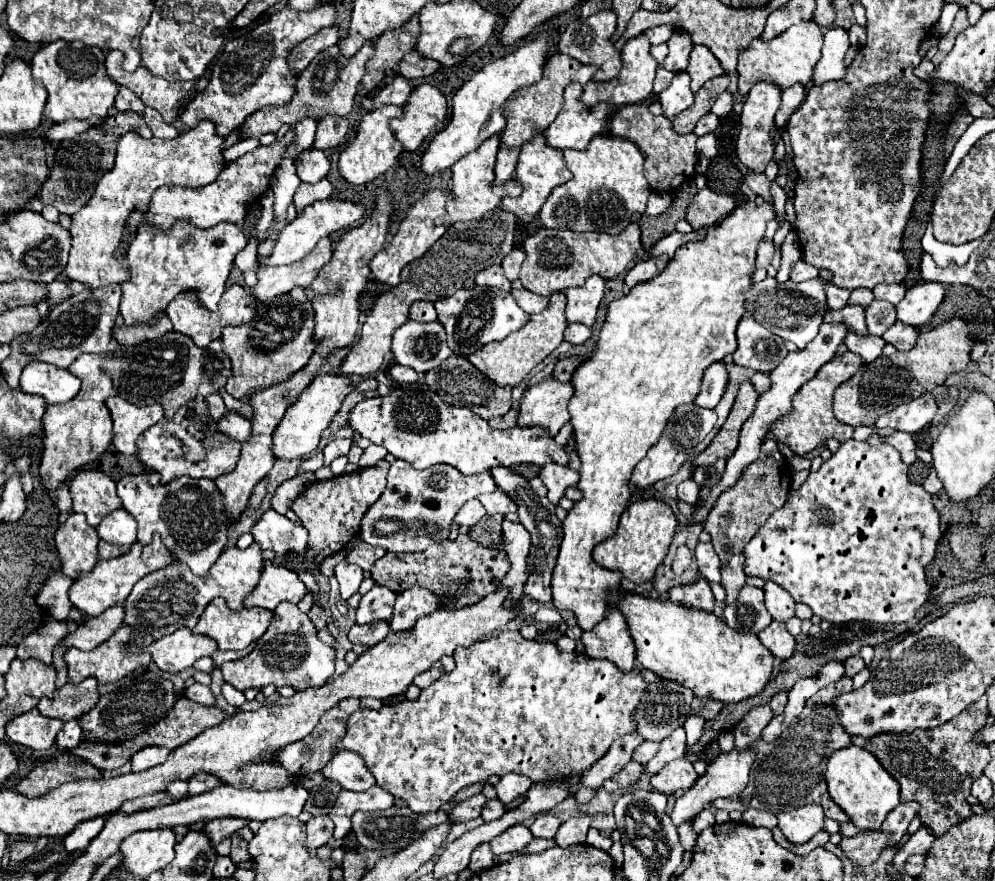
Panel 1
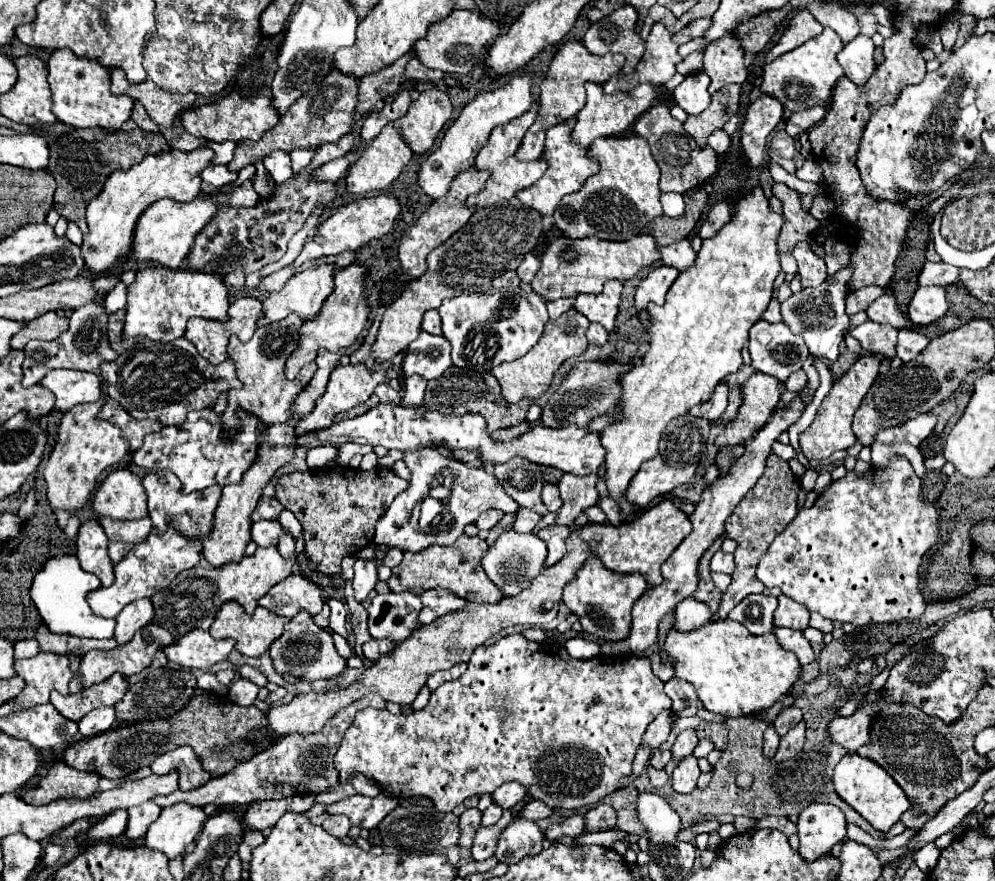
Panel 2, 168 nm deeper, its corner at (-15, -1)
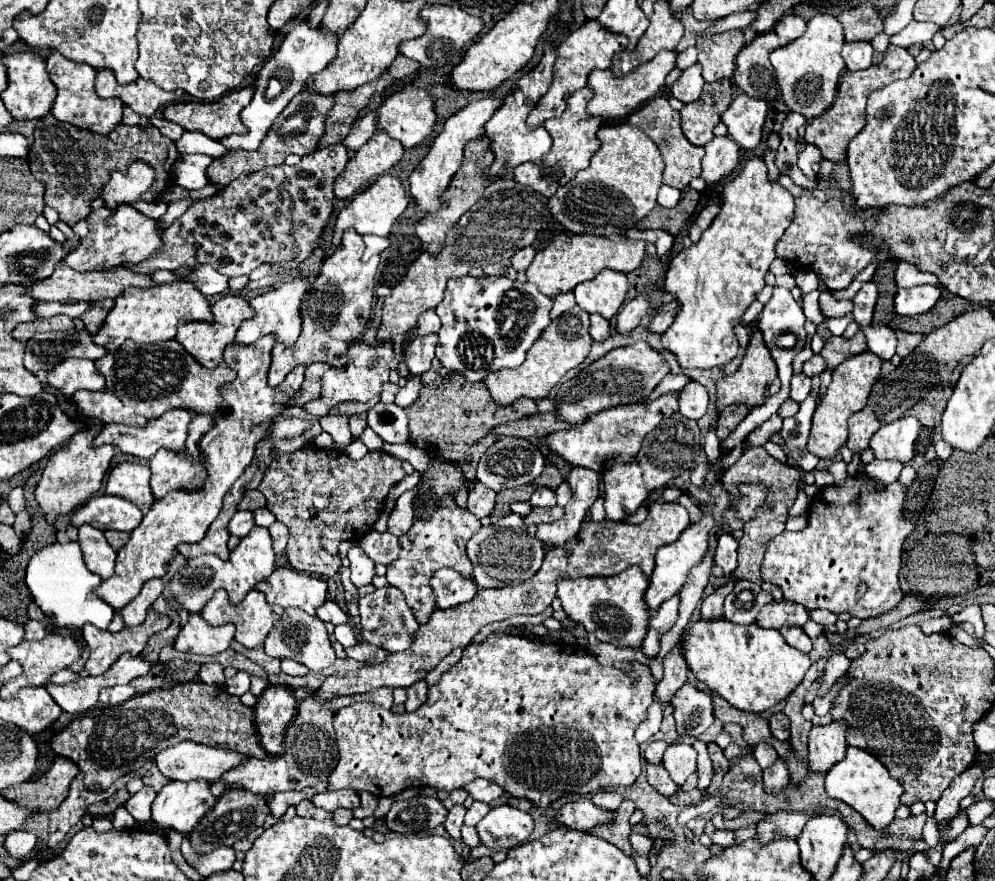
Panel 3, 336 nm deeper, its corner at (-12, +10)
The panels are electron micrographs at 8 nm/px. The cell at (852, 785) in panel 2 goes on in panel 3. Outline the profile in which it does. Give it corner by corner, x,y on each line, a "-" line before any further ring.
848,746
846,758
842,762
838,762
836,768
832,768
826,774
826,792
828,792
830,798
852,806
858,814
862,814
862,818
872,828
884,830
894,820
894,812
900,806
900,796
902,796
904,788
902,788
900,782
896,782
888,774
886,766
882,762
878,762
872,754
868,754
862,748

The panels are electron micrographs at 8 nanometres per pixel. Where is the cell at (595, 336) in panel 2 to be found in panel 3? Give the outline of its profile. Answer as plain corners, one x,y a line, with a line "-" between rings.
590,314
590,336
594,342
604,342
610,338
610,322
600,314

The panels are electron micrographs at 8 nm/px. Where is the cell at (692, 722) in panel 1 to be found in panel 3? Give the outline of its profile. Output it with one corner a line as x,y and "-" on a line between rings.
696,740
694,744
694,750
698,752
698,790
706,790
708,788
708,784
710,784
710,780
712,780
712,774
714,774
714,770
712,770
712,762
710,762
710,758
708,758
708,750
706,750
706,744
704,742
700,742
700,740

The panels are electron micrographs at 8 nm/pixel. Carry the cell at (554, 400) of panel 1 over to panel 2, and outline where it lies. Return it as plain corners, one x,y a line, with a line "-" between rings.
575,363
573,369
565,375
559,389
551,395
551,399
545,403
541,413
541,423
545,427
587,427
587,423
597,417
613,411
613,407
619,403
619,385
617,379
629,369
629,365
615,365
615,363

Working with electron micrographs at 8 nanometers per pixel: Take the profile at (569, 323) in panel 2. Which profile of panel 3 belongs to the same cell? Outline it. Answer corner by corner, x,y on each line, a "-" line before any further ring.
576,306
570,314
564,314
556,320
552,320
552,324
538,338
538,342
530,348
528,358
520,368
500,370
500,372
490,374
484,380
492,400
500,406
512,406
520,398
530,398
530,400
546,398
548,392
558,384
558,380
568,370
580,366
584,362
584,358
588,356
590,346
592,346
592,344
588,344
588,340
592,340
588,334
588,312
584,312

